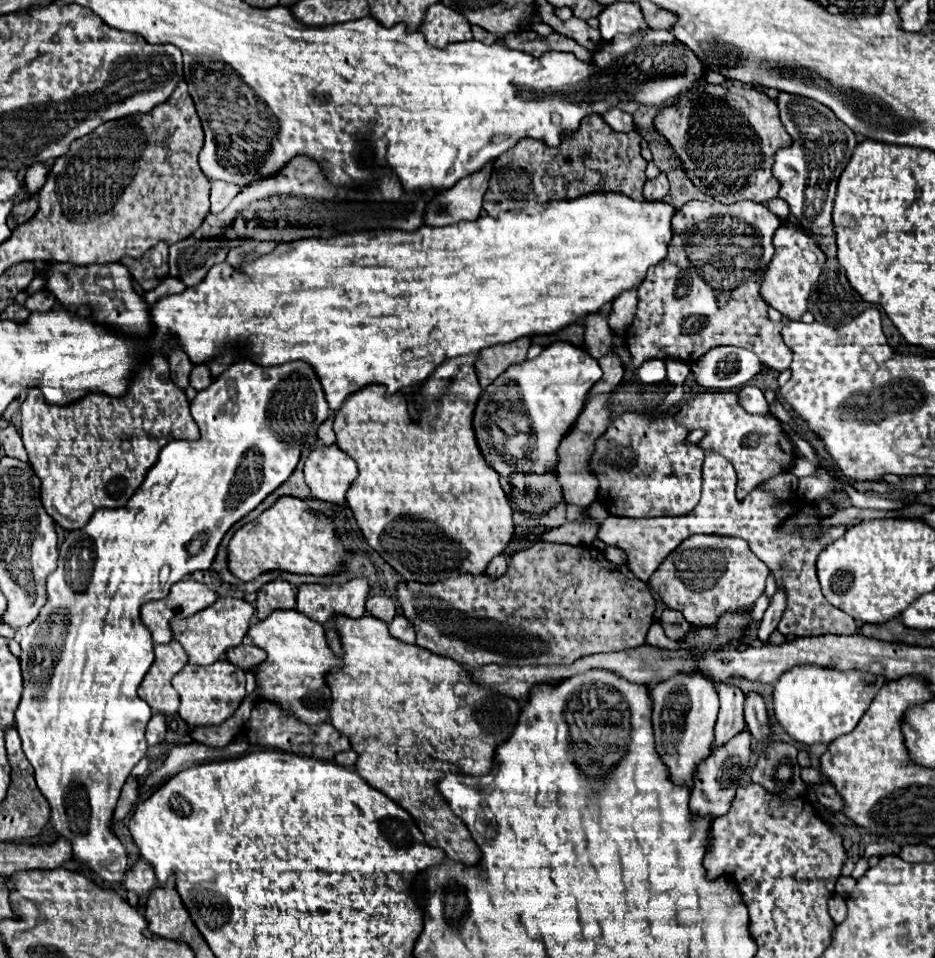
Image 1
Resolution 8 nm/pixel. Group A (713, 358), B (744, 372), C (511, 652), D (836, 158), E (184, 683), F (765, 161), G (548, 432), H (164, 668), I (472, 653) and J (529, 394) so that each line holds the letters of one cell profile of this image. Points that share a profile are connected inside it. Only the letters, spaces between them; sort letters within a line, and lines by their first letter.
A B
C I
D
E
F
G J
H

